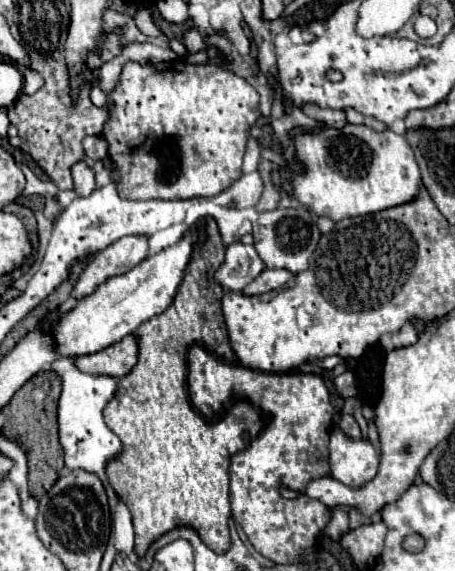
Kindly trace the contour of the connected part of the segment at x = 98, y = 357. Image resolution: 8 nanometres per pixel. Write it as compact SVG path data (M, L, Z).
M134 334L124 336L120 342L94 352L80 356L76 366L88 374L108 374L114 378L126 376L138 360L138 338Z

